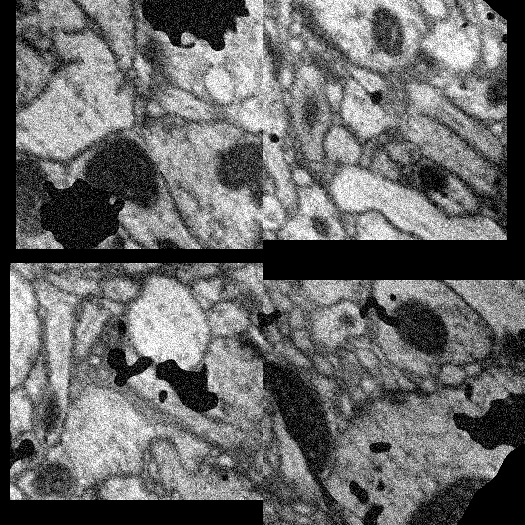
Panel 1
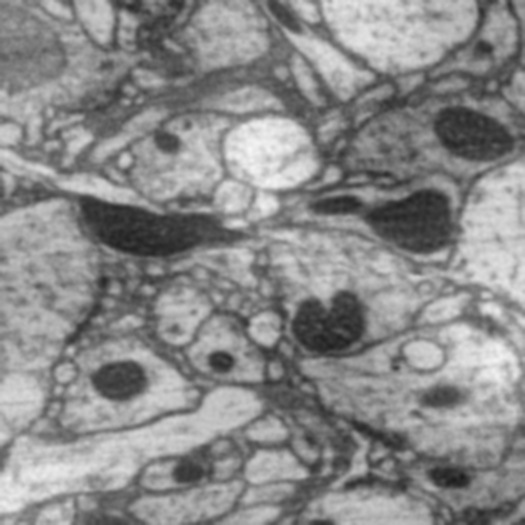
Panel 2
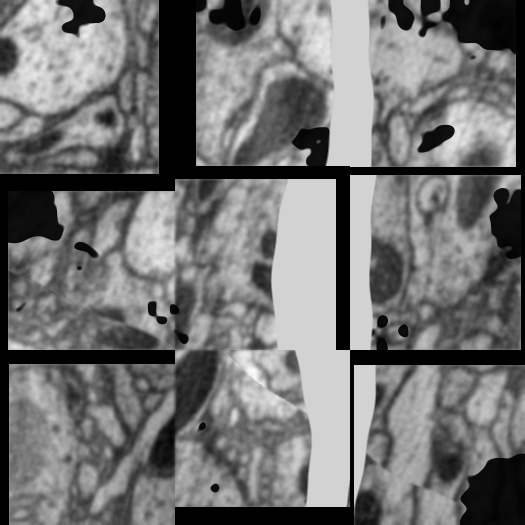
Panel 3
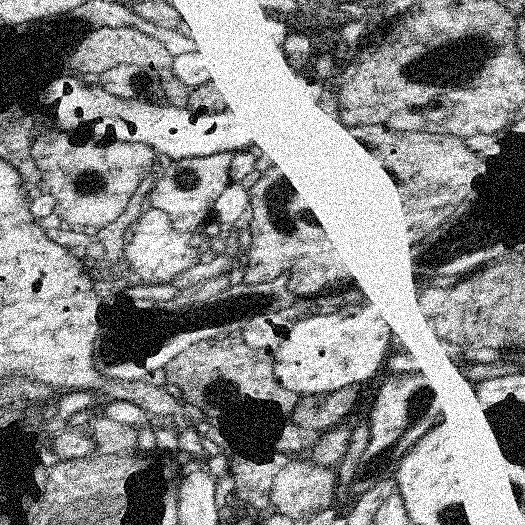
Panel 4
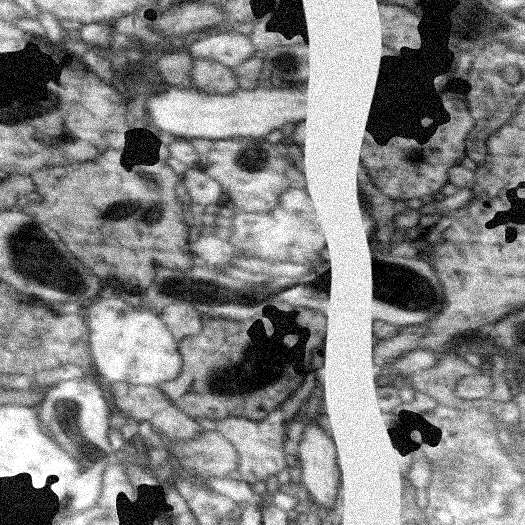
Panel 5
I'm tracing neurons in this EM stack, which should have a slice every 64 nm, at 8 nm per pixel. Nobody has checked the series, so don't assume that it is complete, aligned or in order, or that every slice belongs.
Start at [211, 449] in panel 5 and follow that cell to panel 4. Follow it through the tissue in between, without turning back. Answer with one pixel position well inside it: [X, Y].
[300, 488]

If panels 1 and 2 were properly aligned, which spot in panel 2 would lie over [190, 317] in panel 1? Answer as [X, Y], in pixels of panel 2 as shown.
[255, 173]

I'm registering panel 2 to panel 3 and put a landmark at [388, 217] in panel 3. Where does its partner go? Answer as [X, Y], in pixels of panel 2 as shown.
[382, 316]

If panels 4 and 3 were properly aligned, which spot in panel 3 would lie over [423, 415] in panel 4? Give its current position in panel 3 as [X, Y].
[95, 111]

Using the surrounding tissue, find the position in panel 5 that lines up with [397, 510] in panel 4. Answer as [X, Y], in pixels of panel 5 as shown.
[111, 488]

